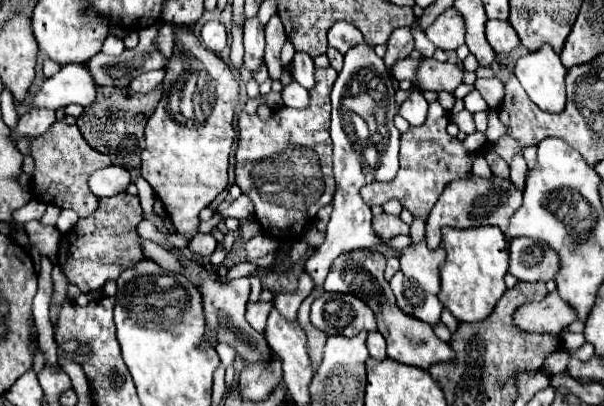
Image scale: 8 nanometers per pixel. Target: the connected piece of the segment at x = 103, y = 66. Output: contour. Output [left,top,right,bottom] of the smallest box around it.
[87,20,165,88]

